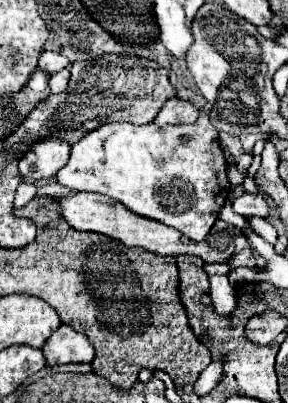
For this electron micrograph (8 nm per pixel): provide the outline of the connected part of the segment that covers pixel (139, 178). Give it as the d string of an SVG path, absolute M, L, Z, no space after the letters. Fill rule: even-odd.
M202 114L190 126L180 124L180 126L158 128L152 122L142 126L128 124L128 122L104 124L92 130L90 134L86 134L76 144L72 144L70 160L66 166L60 168L60 172L56 174L56 180L74 192L96 192L96 194L110 196L122 202L134 214L172 226L180 230L184 236L200 242L208 236L210 228L218 220L222 206L228 200L230 182L228 182L226 170L228 170L228 164L218 142L218 130L210 124L208 116Z

